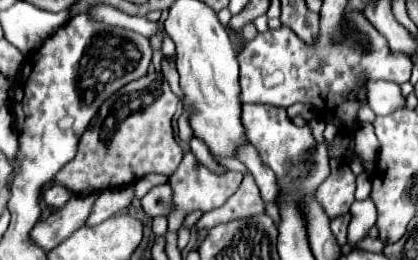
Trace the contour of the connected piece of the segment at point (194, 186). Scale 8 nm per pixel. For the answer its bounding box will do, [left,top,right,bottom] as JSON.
[167,151,239,231]

